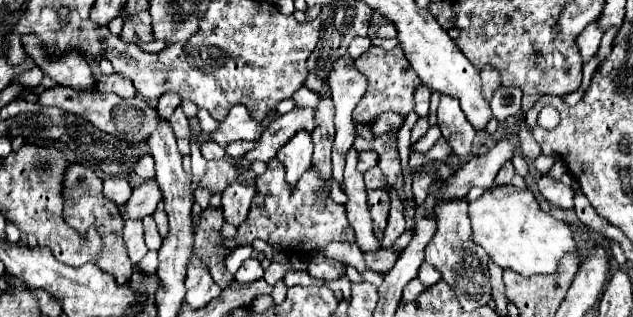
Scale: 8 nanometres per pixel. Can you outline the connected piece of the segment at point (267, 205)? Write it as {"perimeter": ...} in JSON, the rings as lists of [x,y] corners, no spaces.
{"perimeter":[[[278,159],[268,161],[266,173],[262,173],[256,181],[256,195],[248,219],[238,227],[238,245],[250,245],[254,239],[262,239],[292,253],[310,255],[332,241],[354,241],[354,229],[350,229],[350,223],[344,217],[342,205],[336,205],[330,197],[320,199],[316,195],[322,181],[314,169],[308,169],[294,189],[284,181],[284,173],[284,165]]]}

